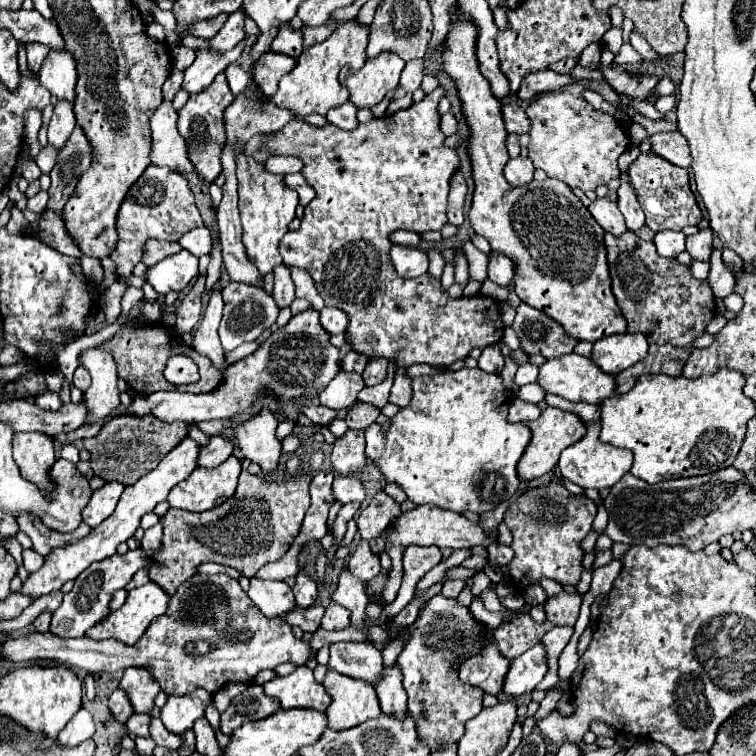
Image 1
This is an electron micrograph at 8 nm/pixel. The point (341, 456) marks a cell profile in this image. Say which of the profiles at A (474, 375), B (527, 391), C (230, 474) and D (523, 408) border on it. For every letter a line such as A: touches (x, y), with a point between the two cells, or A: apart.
A: touches (365, 447)
B: apart
C: apart
D: apart

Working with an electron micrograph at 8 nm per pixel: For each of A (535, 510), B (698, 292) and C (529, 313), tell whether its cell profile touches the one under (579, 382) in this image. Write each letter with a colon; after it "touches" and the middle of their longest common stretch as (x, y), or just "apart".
A: apart
B: touches (614, 384)
C: touches (559, 356)

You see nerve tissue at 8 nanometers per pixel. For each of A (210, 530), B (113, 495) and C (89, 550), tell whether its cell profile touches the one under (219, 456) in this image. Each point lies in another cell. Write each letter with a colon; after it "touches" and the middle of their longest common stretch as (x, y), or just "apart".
A: apart
B: apart
C: touches (196, 456)

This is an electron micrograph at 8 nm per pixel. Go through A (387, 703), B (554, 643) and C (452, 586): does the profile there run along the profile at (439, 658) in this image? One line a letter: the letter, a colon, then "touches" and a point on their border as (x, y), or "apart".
A: touches (402, 685)
B: apart
C: touches (447, 597)

